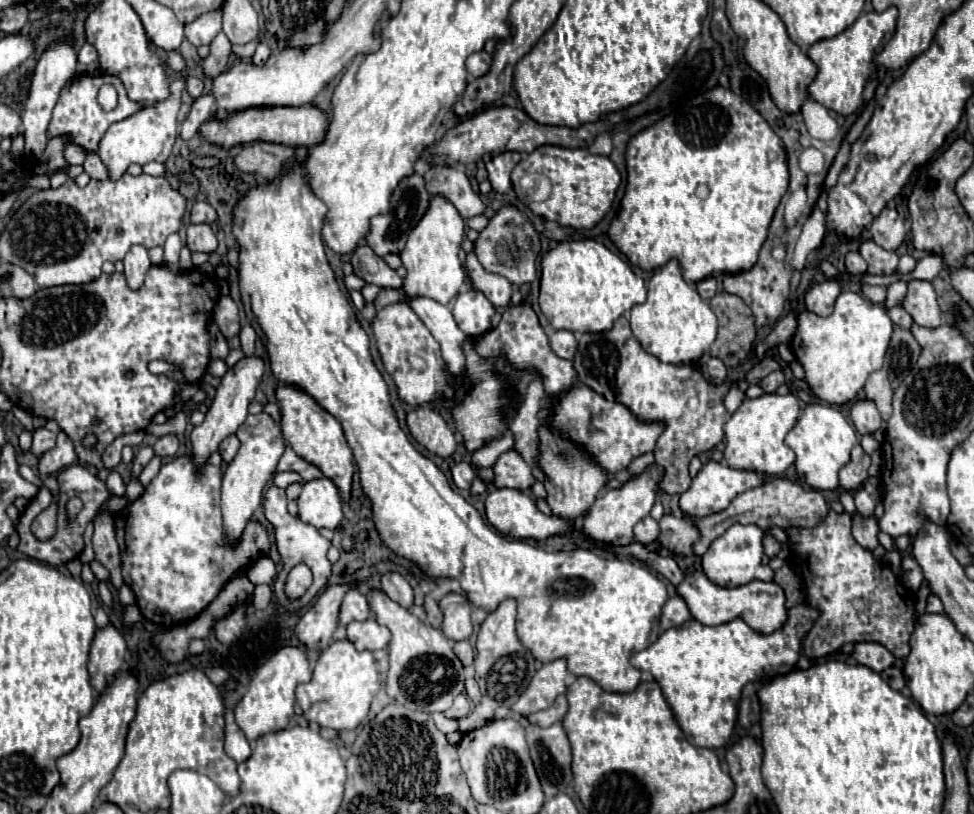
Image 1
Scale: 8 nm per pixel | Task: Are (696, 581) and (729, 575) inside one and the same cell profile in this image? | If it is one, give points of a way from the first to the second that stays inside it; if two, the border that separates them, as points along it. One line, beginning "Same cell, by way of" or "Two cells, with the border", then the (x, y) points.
Two cells, with the border (700, 568), (711, 582), (714, 582), (717, 586), (727, 588), (743, 586), (743, 584), (748, 584), (751, 580), (773, 581)

